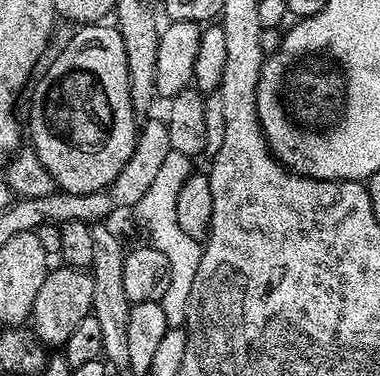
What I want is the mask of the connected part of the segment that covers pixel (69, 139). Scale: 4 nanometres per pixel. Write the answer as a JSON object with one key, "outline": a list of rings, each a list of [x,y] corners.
{"outline":[[[94,23],[84,24],[82,27],[76,28],[76,33],[67,41],[67,46],[56,55],[51,61],[51,66],[38,74],[37,80],[34,82],[31,93],[31,114],[28,115],[27,121],[25,117],[25,125],[31,128],[30,148],[36,153],[37,159],[45,167],[45,171],[52,177],[54,184],[65,193],[101,193],[104,192],[117,179],[117,175],[121,175],[121,167],[125,167],[125,163],[129,163],[129,159],[135,150],[135,138],[137,136],[137,114],[131,106],[131,96],[129,95],[129,67],[125,63],[125,43],[121,39],[118,28],[111,23]]]}

